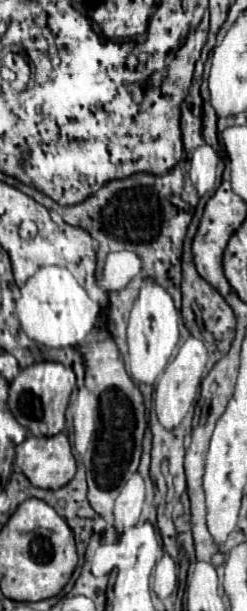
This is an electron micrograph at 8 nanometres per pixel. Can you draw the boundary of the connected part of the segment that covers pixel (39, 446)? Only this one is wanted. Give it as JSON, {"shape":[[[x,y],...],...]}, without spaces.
{"shape":[[[27,436],[17,448],[17,464],[37,488],[61,488],[75,476],[75,458],[67,436]]]}

